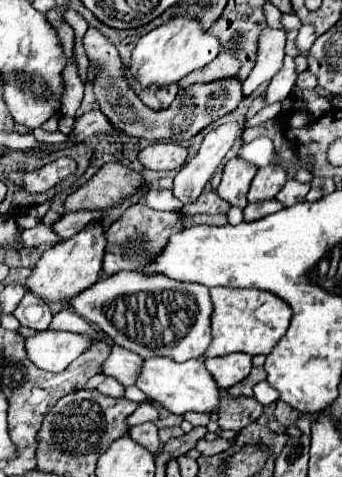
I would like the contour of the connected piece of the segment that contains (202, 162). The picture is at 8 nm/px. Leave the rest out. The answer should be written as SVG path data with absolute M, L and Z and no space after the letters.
M234 120L206 134L198 154L186 166L182 166L180 172L174 176L174 190L172 190L174 196L184 204L196 202L206 182L212 178L212 174L224 160L226 152L242 136L244 130L246 130L246 120L242 122Z

